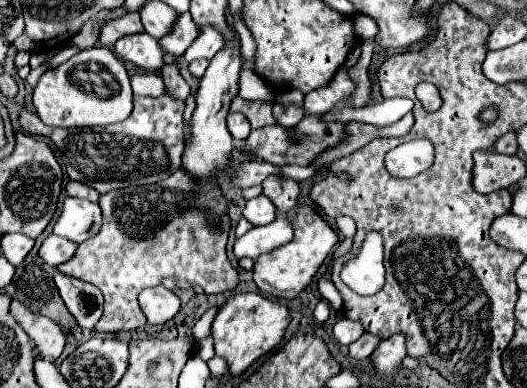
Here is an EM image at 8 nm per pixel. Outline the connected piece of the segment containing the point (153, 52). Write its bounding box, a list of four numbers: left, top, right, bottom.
[113,32,163,72]

